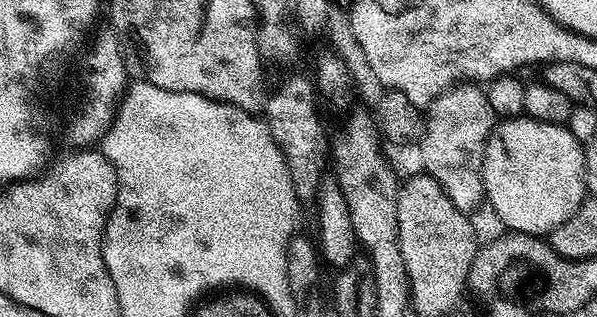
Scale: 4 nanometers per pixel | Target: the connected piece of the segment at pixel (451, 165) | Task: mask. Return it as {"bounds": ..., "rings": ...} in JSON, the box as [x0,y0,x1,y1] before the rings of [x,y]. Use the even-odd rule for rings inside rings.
{"bounds":[420,83,496,214],"rings":[[[455,83],[445,89],[436,100],[430,102],[425,110],[426,126],[422,132],[420,148],[422,148],[421,168],[430,176],[435,177],[444,187],[444,195],[456,203],[461,213],[473,214],[473,209],[484,201],[484,183],[482,182],[482,168],[484,167],[484,147],[490,132],[494,130],[496,118],[492,111],[492,103],[488,103],[485,88],[478,83]]]}

